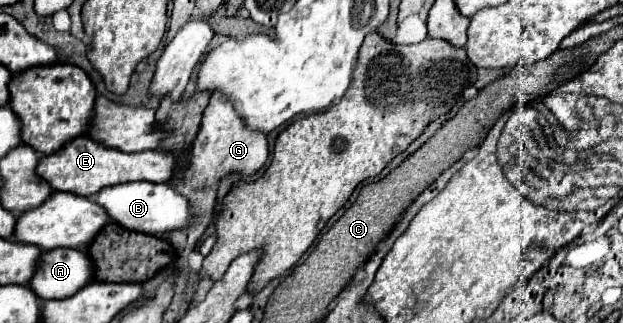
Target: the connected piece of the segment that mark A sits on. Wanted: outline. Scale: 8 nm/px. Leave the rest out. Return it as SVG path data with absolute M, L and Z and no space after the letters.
M51 249L43 251L29 287L45 301L67 299L93 279L93 261L89 261L87 251Z

